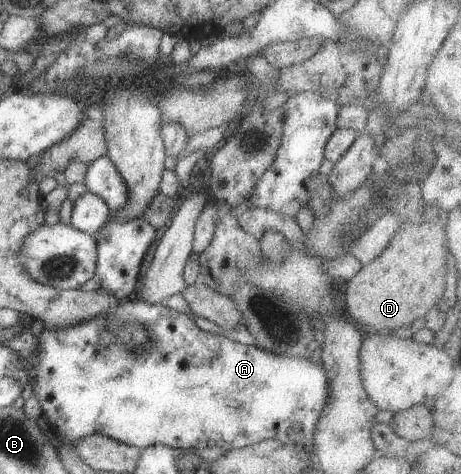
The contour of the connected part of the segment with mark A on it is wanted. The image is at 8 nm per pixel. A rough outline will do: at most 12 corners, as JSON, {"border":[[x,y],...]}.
{"border":[[132,296],[44,328],[51,431],[312,445],[326,369]]}

